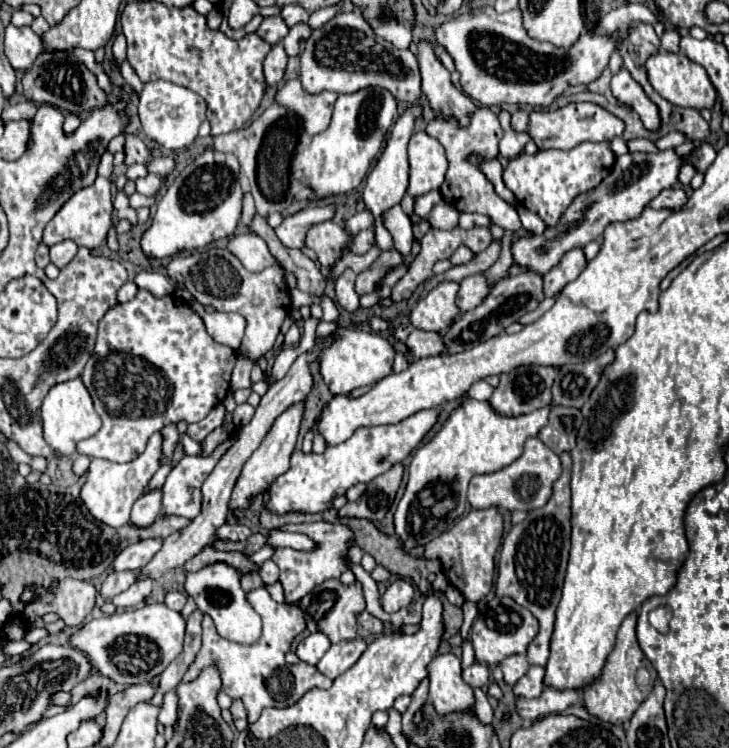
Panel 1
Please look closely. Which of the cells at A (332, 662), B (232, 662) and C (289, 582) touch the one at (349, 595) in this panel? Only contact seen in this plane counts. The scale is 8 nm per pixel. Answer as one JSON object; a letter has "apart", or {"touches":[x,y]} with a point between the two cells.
{"A":{"touches":[345,639]},"B":{"touches":[303,615]},"C":{"touches":[317,585]}}

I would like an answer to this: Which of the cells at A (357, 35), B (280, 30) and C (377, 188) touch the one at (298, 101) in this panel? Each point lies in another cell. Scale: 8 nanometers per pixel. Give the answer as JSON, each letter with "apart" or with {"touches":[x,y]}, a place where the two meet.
{"A":{"touches":[315,93]},"B":"apart","C":"apart"}

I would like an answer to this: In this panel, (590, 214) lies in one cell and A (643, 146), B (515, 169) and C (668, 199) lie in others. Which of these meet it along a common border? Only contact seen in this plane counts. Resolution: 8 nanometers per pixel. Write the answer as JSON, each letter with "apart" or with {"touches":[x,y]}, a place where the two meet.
{"A":{"touches":[645,153]},"B":{"touches":[583,192]},"C":{"touches":[661,191]}}

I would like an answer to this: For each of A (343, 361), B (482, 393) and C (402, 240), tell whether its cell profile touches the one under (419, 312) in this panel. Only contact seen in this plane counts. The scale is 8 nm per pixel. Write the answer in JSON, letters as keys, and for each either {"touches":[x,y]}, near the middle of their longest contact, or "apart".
{"A":"apart","B":"apart","C":"apart"}

